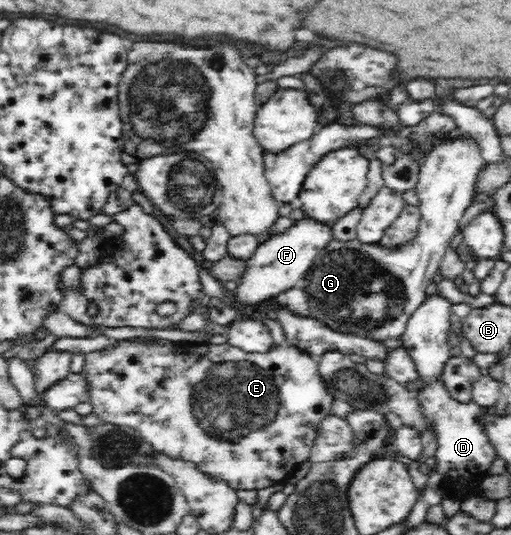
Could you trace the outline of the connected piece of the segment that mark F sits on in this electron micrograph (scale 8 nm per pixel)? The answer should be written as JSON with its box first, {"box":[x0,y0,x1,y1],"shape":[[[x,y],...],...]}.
{"box":[232,216,333,307],"shape":[[[305,216],[302,220],[294,221],[294,224],[282,233],[262,242],[249,258],[241,281],[232,294],[235,305],[255,307],[288,288],[301,285],[318,252],[333,240],[332,228],[328,222],[318,222],[315,218]]]}

